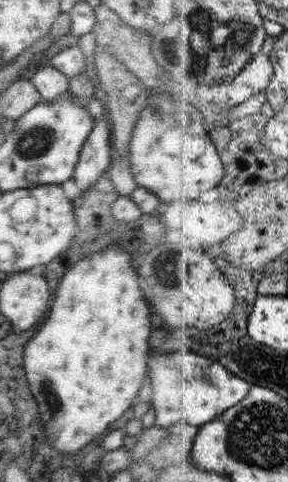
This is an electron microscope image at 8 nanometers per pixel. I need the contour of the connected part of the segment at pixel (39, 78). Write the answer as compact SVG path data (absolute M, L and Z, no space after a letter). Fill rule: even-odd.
M47 64L40 68L31 78L34 87L44 101L58 100L69 92L70 78L64 75L58 67Z

